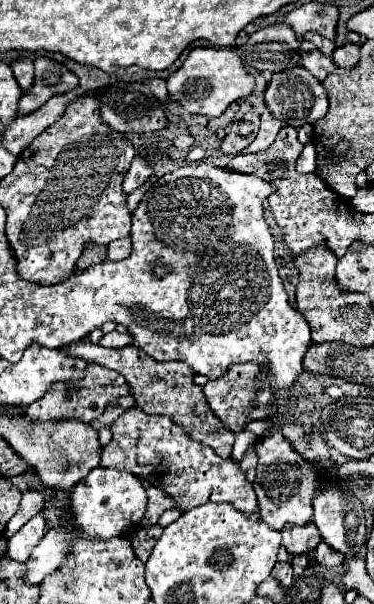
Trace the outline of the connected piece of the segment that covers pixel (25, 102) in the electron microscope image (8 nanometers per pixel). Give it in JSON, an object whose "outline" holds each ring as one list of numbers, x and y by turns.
{"outline":[[40,57,36,59,34,65,36,65,34,87,20,99,20,115,32,113,40,109,50,97,66,93,72,87,78,87,78,77,72,71,68,71,62,63]]}

